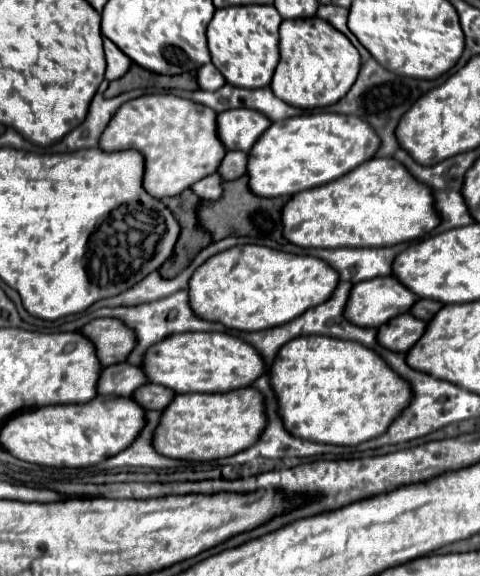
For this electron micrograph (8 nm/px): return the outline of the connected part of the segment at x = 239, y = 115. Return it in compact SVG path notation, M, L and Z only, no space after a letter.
M231 109L217 115L219 123L219 139L225 143L229 151L251 151L251 147L257 143L257 139L271 127L271 121L251 109Z

